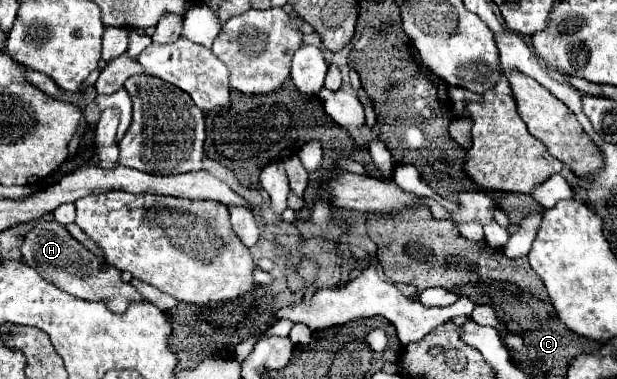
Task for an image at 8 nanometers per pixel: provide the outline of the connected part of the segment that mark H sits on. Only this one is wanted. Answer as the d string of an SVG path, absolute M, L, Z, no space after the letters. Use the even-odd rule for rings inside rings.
M36 221L34 229L26 233L20 247L24 261L34 267L42 279L54 283L58 289L84 299L84 301L102 301L112 313L122 315L130 303L142 301L142 295L126 281L122 281L122 271L110 267L104 259L96 257L82 243L78 243L64 225L56 221Z

